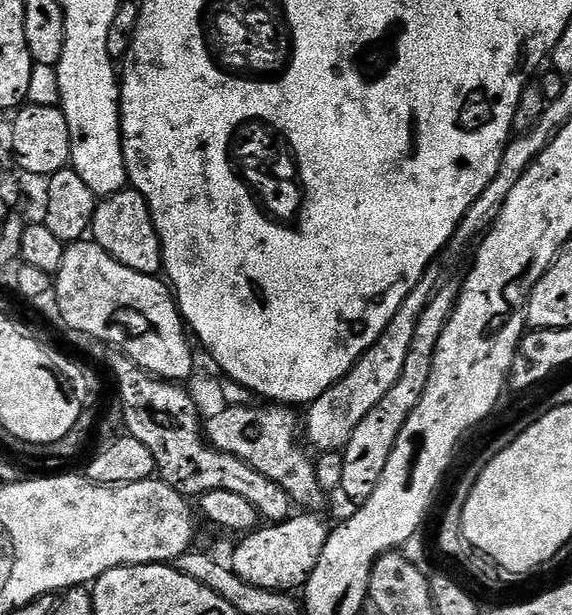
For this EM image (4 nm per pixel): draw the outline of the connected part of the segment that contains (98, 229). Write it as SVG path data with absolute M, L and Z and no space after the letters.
M127 188L101 199L90 225L90 234L96 245L125 268L157 276L163 273L162 245L158 239L156 224L152 220L146 198L139 190Z

